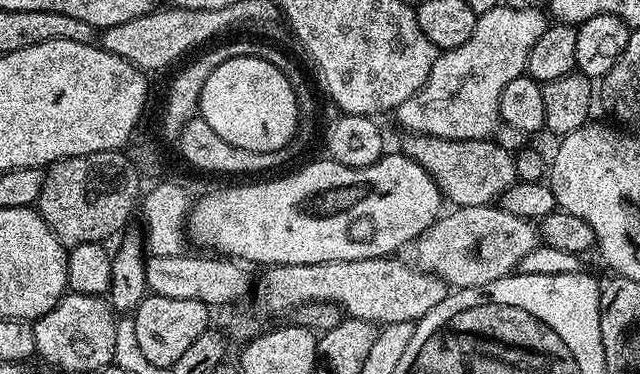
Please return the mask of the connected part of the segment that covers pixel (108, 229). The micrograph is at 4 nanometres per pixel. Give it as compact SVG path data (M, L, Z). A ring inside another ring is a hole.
M124 149L71 156L52 163L45 170L43 192L35 208L66 247L108 243L112 234L120 235L126 229L124 226L128 224L133 209L138 209L139 195L143 190L141 185L143 179Z

